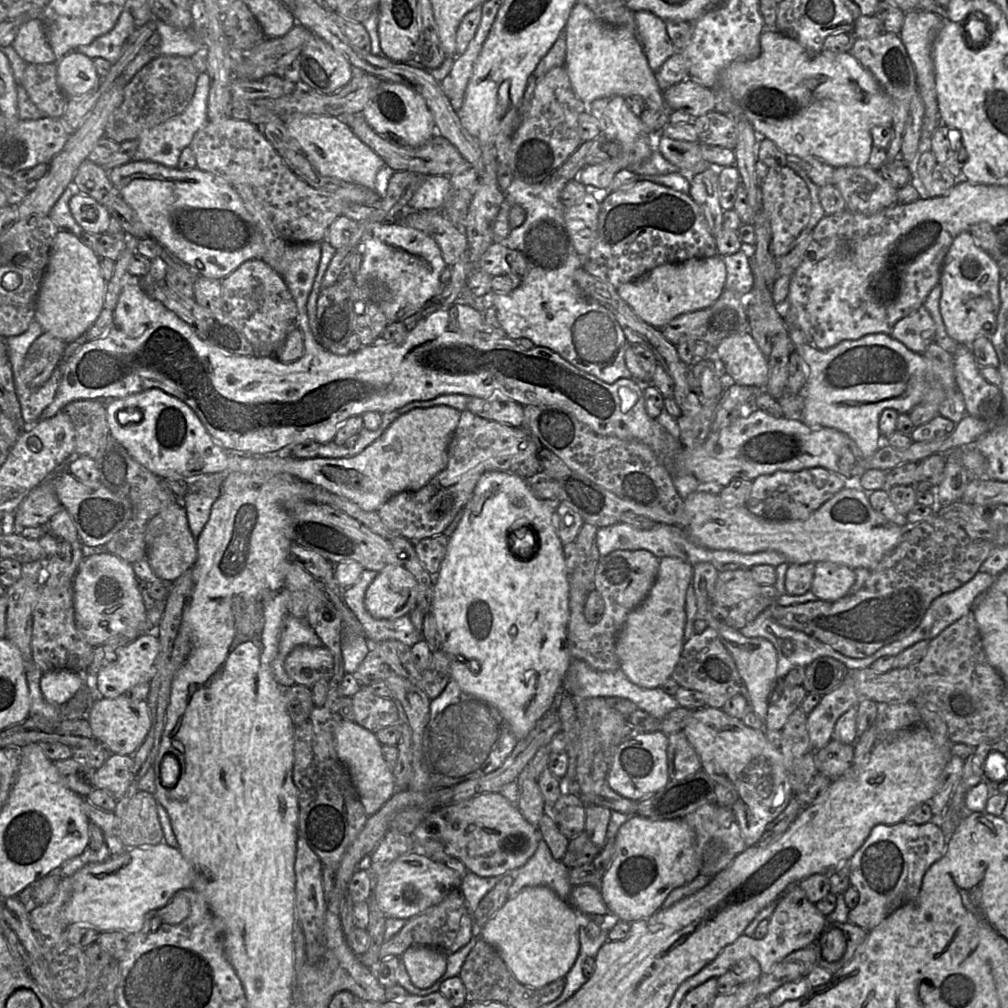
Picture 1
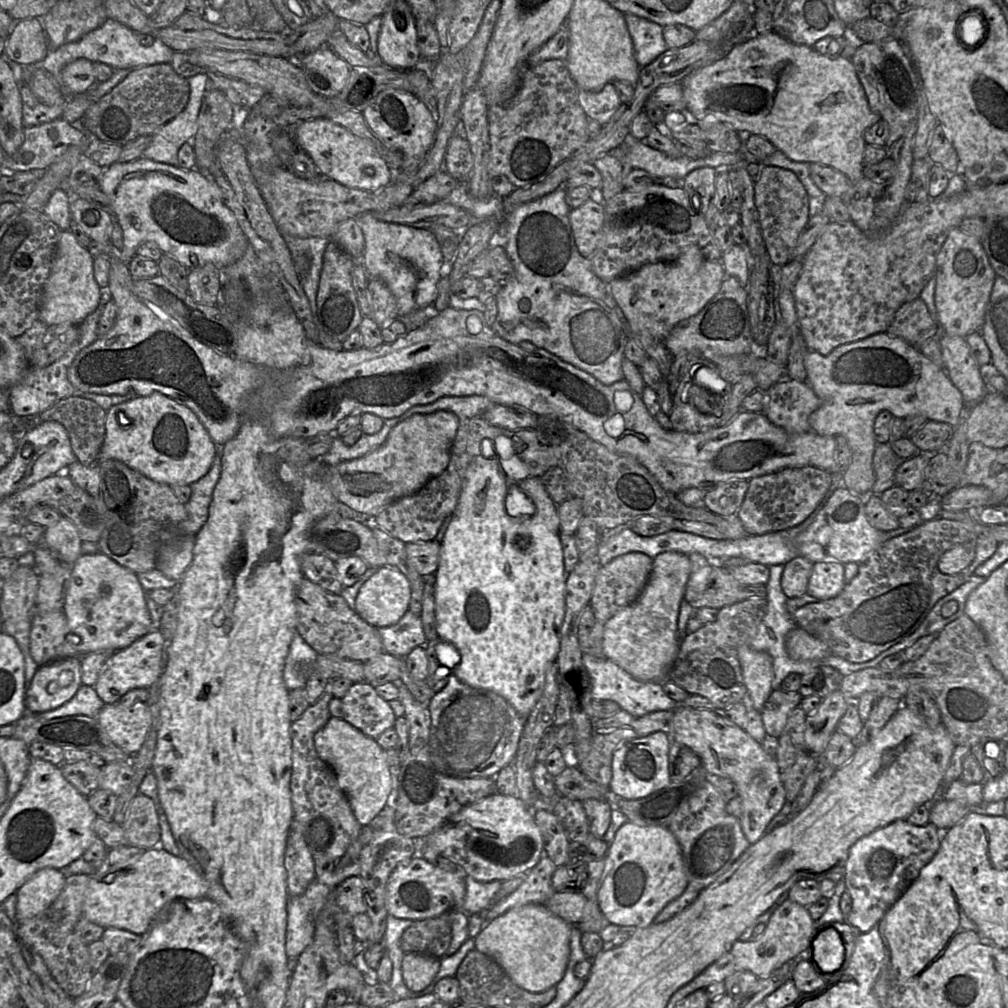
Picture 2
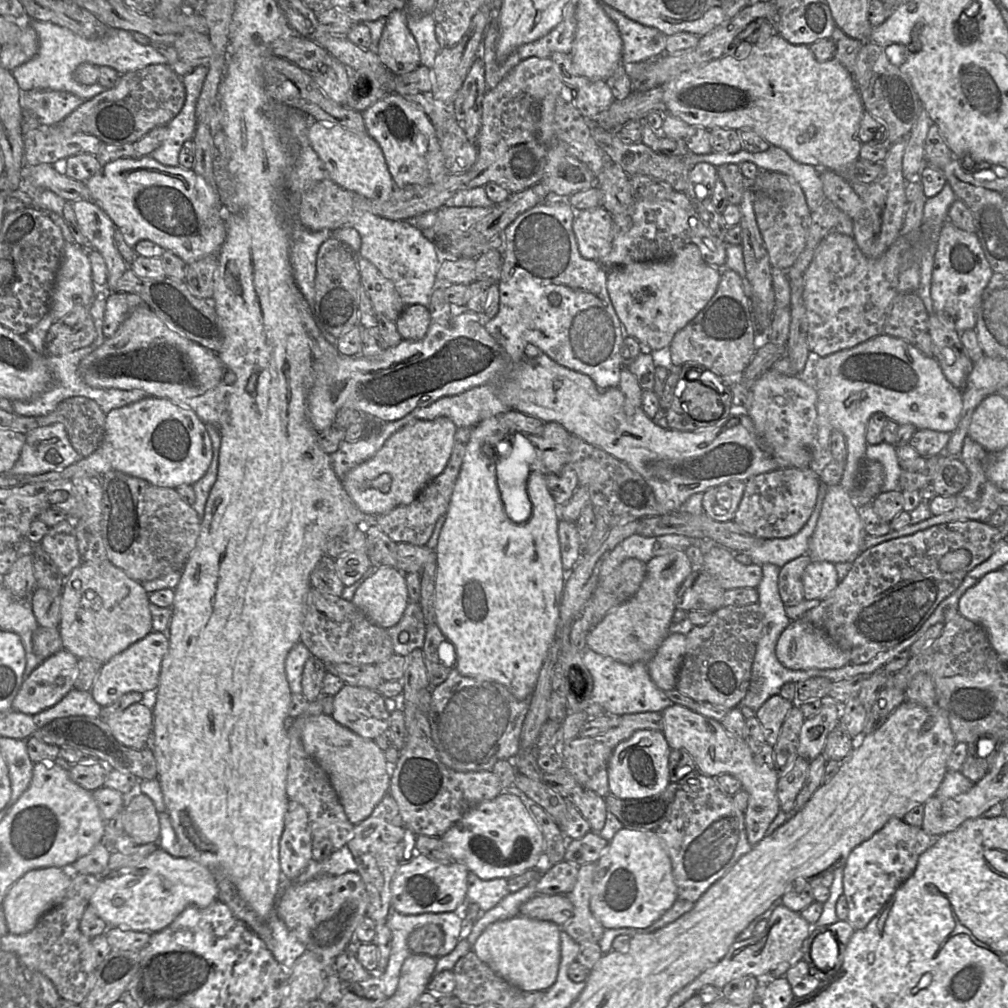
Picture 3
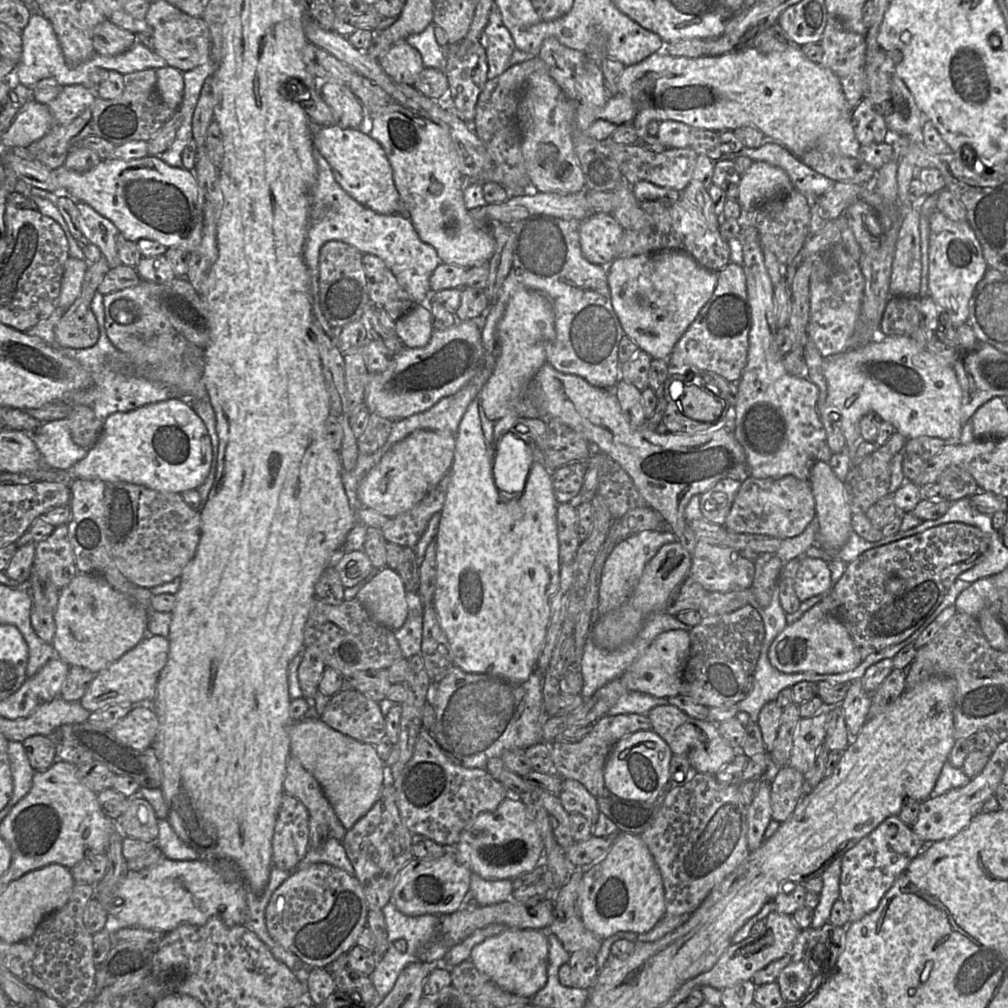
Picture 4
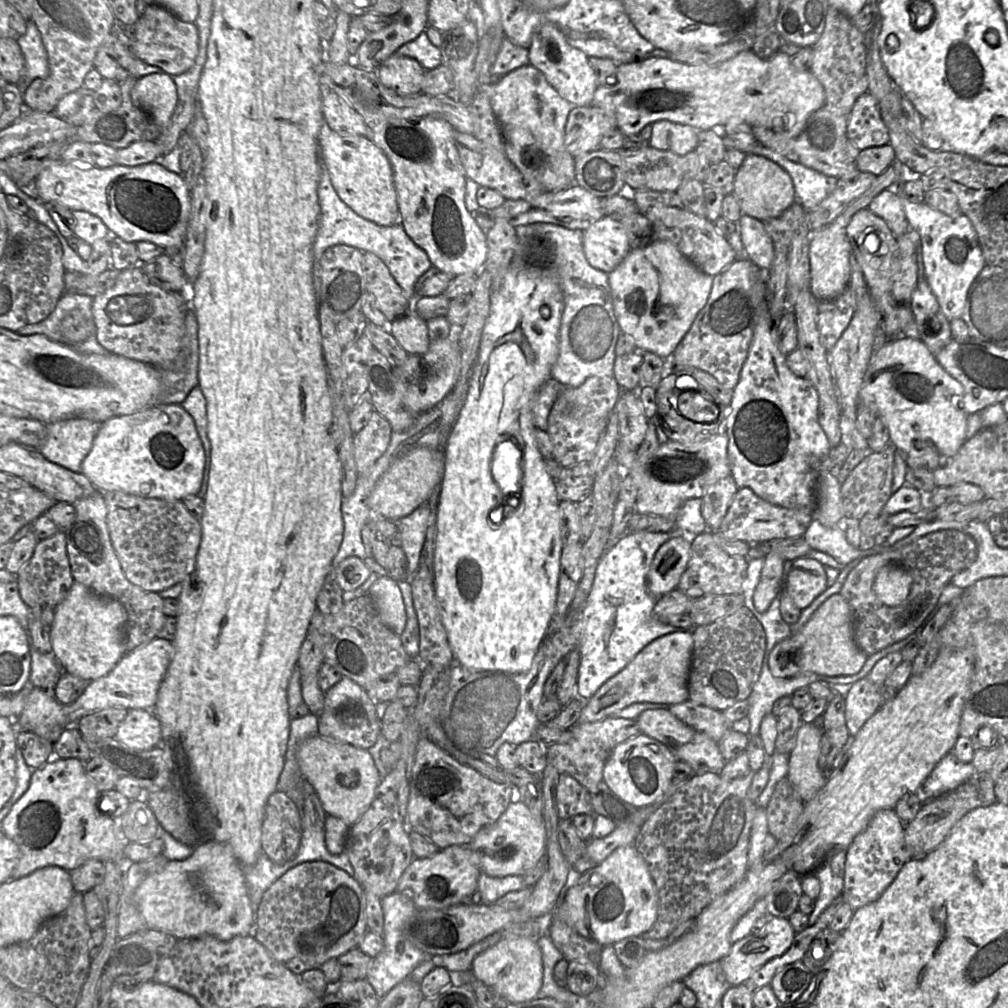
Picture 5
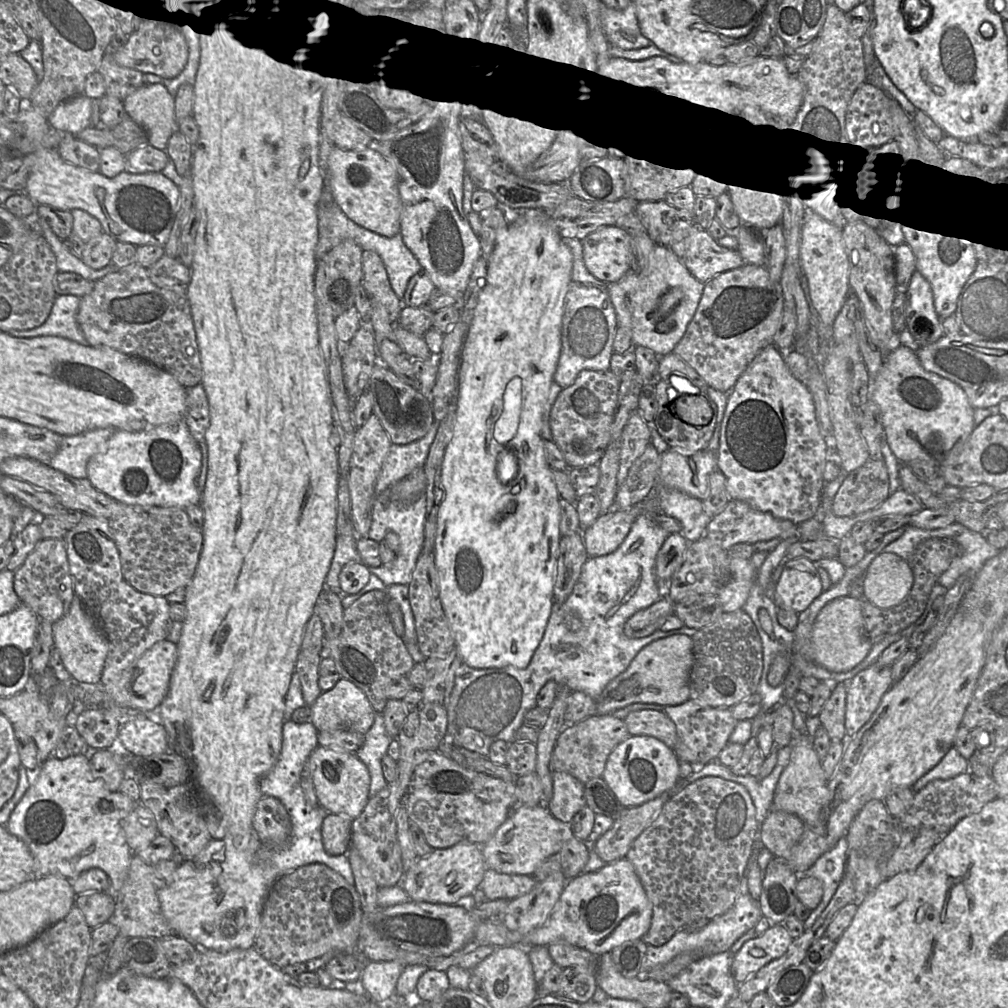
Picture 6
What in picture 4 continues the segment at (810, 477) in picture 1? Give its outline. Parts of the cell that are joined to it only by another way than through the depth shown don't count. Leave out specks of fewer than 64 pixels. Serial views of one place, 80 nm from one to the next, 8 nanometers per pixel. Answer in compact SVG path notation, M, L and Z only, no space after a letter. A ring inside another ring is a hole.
M793 475L779 479L749 476L738 490L724 527L735 533L767 535L784 540L800 535L815 517L815 499L809 480Z

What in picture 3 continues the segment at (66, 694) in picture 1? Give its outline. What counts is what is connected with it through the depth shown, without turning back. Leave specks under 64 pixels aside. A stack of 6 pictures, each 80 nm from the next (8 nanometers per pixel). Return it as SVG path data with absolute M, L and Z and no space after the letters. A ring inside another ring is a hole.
M63 649L42 663L23 680L11 710L37 714L57 704L73 689L79 659Z

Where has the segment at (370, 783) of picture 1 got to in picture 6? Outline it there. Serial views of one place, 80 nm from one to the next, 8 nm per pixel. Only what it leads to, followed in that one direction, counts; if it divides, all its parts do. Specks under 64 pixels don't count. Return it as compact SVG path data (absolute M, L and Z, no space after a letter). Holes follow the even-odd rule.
M318 745L307 759L319 804L329 813L356 819L369 800L370 774L355 752L336 751Z

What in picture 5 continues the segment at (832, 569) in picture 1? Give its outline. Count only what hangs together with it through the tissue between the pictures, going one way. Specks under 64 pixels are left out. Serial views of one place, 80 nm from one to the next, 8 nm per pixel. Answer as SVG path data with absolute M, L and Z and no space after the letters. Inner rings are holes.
M808 555L792 561L784 591L800 610L808 607L826 589L827 576L823 564Z

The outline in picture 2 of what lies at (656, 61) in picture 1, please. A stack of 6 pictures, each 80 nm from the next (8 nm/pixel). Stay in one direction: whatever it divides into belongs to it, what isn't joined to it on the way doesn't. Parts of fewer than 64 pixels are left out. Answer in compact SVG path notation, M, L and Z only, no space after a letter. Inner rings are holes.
M630 13L624 14L624 17L633 42L634 57L640 68L668 50L661 25Z

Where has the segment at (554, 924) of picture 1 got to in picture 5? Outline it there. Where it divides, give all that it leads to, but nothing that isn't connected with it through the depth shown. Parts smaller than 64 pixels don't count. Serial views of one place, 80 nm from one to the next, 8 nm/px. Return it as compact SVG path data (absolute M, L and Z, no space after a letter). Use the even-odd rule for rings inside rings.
M526 936L503 937L474 958L471 967L473 975L507 1003L537 999L543 981L542 953L537 939Z

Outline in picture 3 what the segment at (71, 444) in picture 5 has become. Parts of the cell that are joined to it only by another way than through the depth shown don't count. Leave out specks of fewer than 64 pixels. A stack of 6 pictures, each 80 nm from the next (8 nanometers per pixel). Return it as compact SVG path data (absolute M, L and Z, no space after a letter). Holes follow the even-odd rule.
M54 423L25 434L20 457L8 474L37 475L60 471L78 462L82 456L73 448L63 424Z

